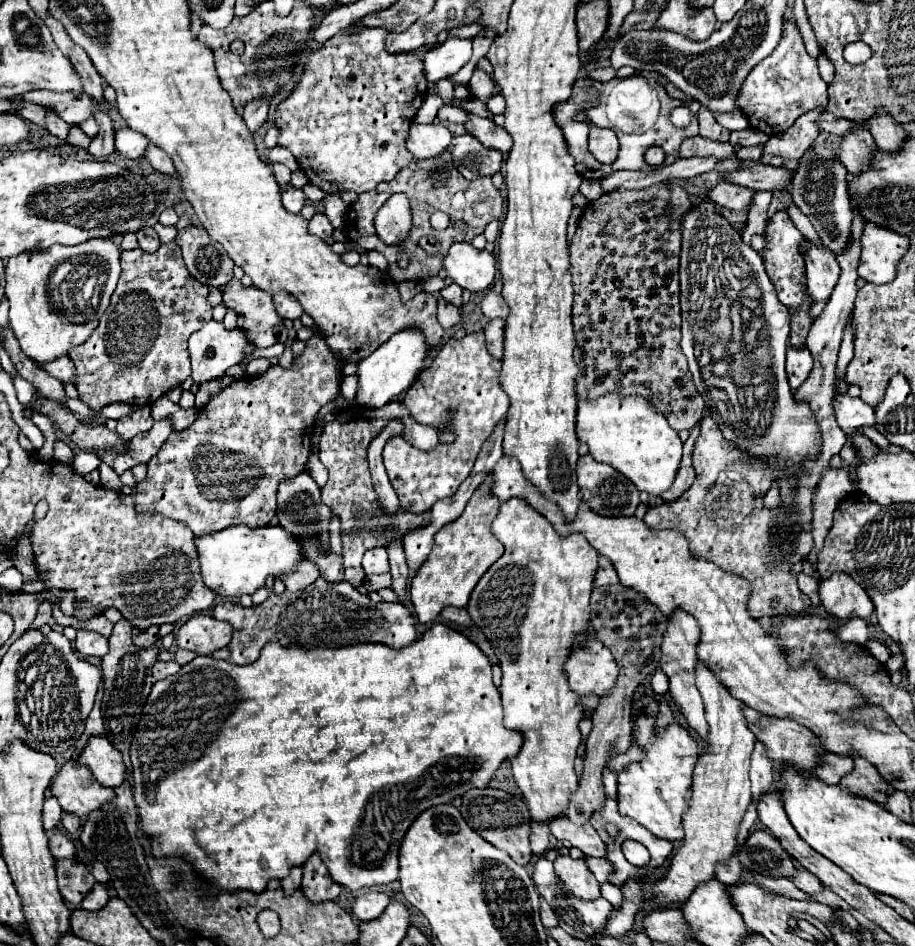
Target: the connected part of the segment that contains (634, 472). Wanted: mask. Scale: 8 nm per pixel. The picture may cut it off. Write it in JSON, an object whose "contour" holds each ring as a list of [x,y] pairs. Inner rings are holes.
{"contour":[[[605,394],[591,402],[579,402],[577,408],[577,438],[589,446],[589,454],[603,464],[613,466],[627,476],[639,492],[661,496],[671,488],[679,462],[683,442],[679,434],[667,424],[667,418],[649,406],[645,398]]]}

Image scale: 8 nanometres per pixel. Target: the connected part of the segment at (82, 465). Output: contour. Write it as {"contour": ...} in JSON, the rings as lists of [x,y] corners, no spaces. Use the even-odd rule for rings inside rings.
{"contour":[[[77,452],[71,466],[73,466],[75,474],[83,474],[85,476],[91,470],[95,470],[99,464],[101,464],[101,460],[99,460],[99,456],[95,452]]]}

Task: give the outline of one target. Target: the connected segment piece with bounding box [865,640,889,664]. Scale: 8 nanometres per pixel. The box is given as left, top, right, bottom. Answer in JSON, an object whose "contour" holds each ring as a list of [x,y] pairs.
{"contour":[[[869,640],[865,646],[867,646],[867,650],[869,650],[881,664],[885,664],[885,662],[889,660],[889,652],[887,652],[887,648],[885,648],[881,642],[877,642],[877,640]]]}

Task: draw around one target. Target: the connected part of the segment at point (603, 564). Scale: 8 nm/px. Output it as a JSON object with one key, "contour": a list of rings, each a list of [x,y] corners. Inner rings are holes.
{"contour":[[[599,556],[599,570],[597,570],[597,576],[595,576],[595,586],[605,586],[605,584],[617,584],[619,578],[617,578],[617,572],[611,564],[609,558],[605,556]]]}

